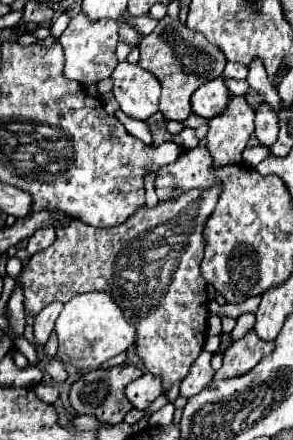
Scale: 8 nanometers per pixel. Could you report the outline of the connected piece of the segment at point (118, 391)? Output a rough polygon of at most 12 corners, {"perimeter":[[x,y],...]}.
{"perimeter":[[134,364],[84,372],[70,390],[76,414],[120,424],[132,408]]}

